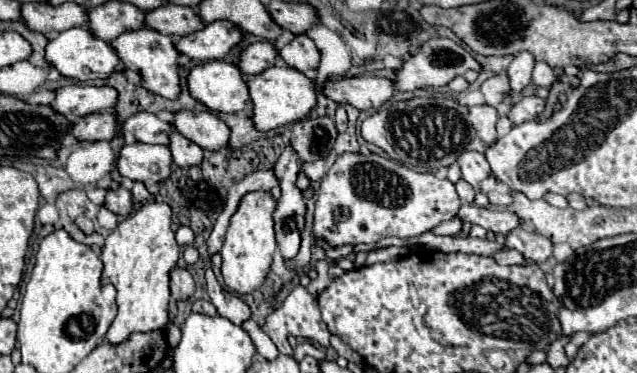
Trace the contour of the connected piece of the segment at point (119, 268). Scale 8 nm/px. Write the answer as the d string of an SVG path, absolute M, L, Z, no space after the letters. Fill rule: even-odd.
M147 202L143 204L131 218L125 218L105 240L101 260L105 264L103 268L103 280L101 282L111 282L117 288L117 306L119 312L107 332L107 340L111 344L123 342L131 332L149 332L149 330L159 330L165 326L167 320L167 304L171 300L169 294L169 272L173 266L177 266L179 260L179 244L175 240L175 232L171 230L171 206L165 202Z

